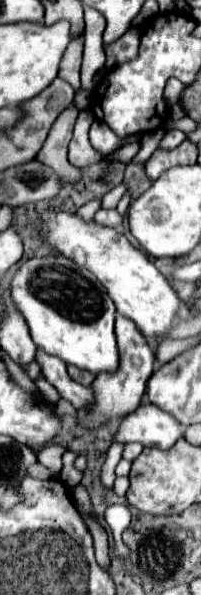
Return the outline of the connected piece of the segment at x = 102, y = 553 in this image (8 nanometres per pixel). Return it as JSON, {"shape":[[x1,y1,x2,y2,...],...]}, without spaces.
{"shape":[[82,516,84,522,88,522,88,528,94,536,94,550,96,550,96,560,100,564,100,568,104,568,104,572,110,570,110,544,108,544,108,534,104,534,104,530,90,520,88,516]]}

